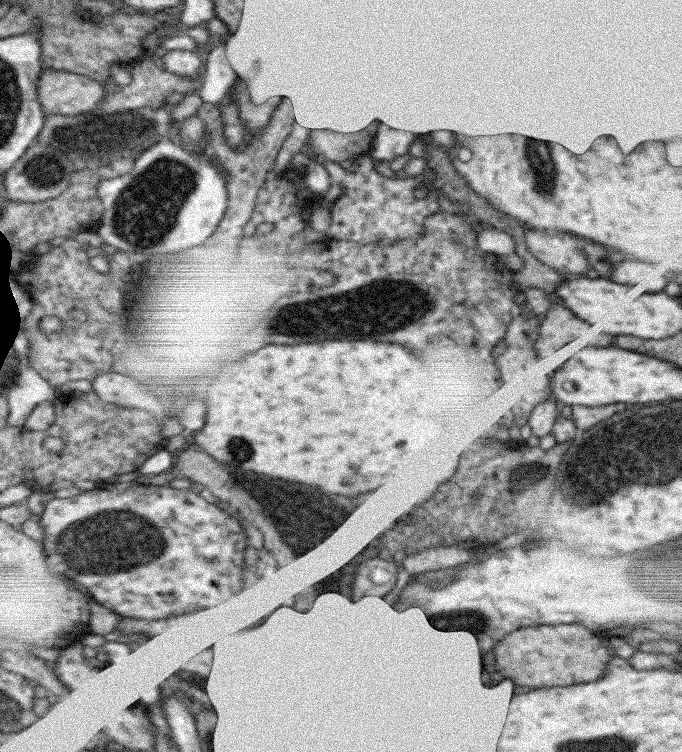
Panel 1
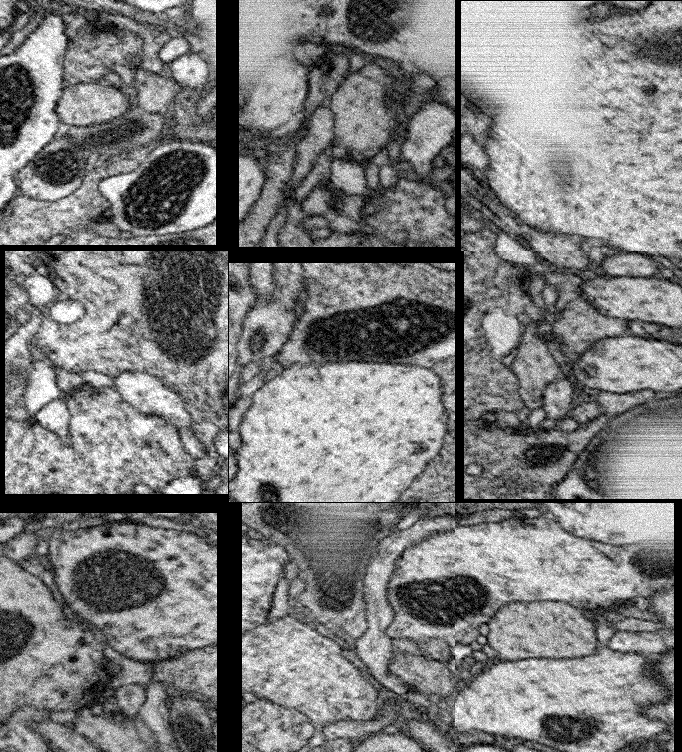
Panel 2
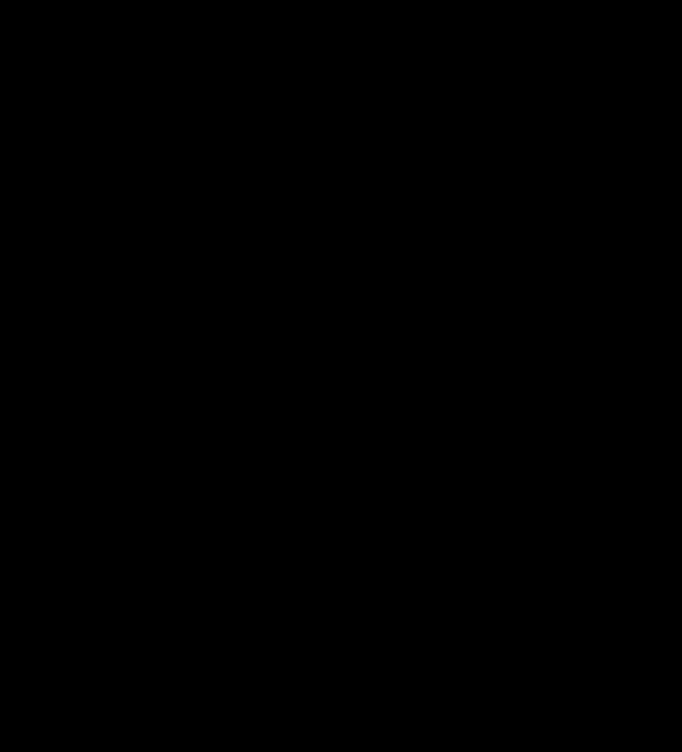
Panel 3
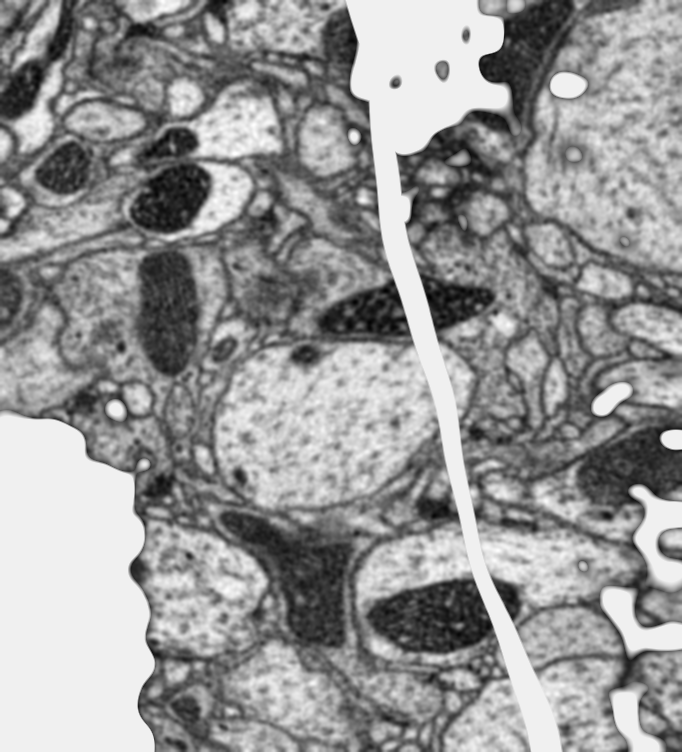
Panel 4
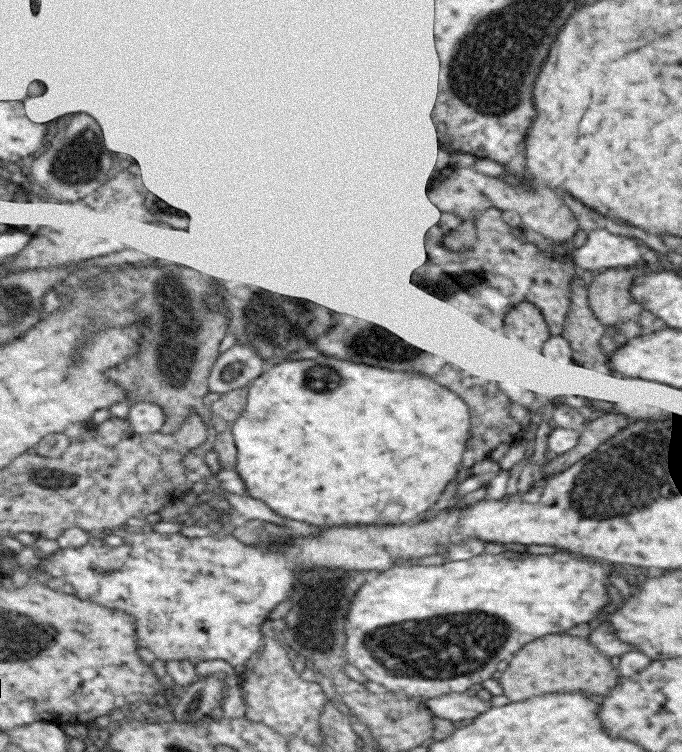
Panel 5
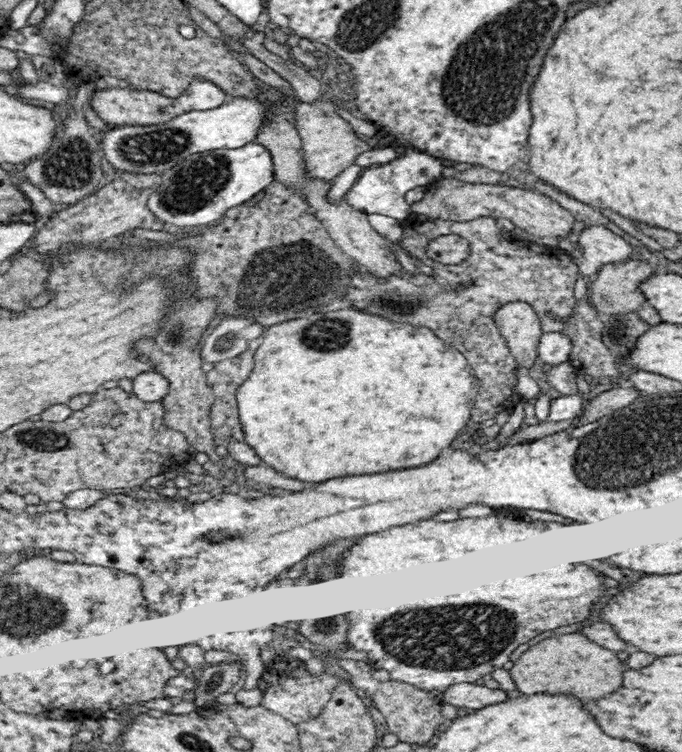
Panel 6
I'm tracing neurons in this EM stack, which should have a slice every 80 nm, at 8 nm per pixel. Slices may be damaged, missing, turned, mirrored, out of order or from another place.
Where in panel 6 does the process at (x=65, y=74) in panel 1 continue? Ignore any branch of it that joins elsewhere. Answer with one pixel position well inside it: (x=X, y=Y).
(x=115, y=106)

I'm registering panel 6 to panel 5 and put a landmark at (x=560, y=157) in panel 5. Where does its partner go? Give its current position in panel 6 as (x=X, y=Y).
(x=549, y=162)

